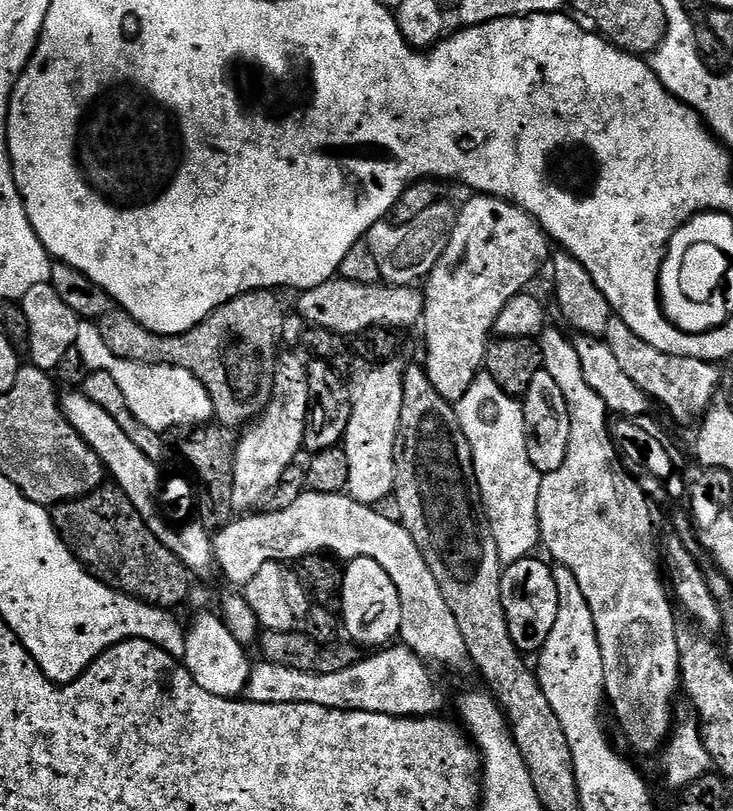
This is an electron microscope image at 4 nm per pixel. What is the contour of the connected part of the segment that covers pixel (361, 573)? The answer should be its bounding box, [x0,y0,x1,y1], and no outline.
[338,556,402,650]

